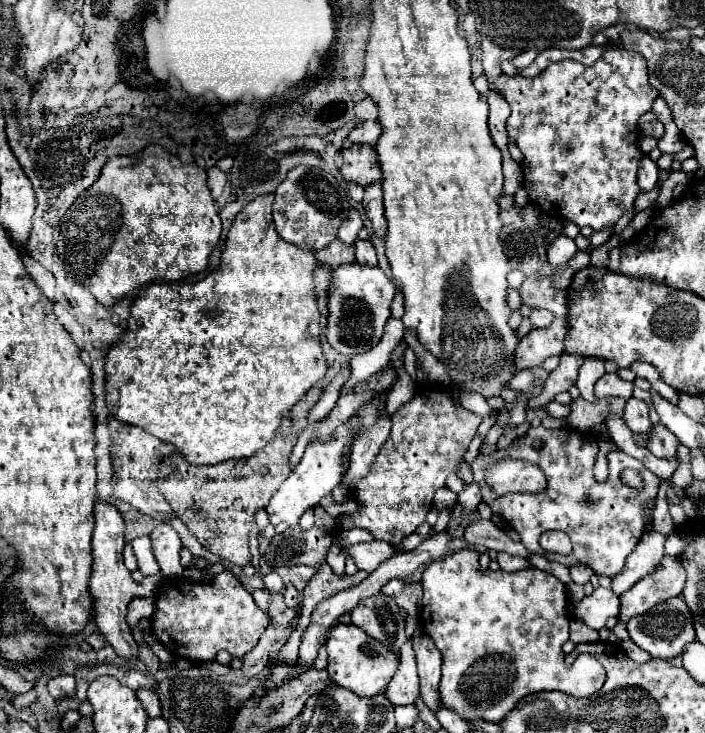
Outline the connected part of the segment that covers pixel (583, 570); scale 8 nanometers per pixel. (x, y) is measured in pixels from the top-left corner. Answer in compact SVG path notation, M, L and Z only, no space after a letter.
M574 564L574 566L570 566L570 576L572 576L572 580L576 582L576 584L586 584L586 582L590 582L590 576L592 576L594 572L590 570L590 566L586 566L586 564Z

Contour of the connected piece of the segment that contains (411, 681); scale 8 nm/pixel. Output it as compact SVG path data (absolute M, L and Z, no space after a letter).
M407 616L405 619L405 632L408 636L406 644L400 650L400 668L390 680L386 688L386 696L394 706L400 704L414 704L420 696L420 686L418 686L418 672L416 666L415 653L413 650L412 634L417 627L417 618Z

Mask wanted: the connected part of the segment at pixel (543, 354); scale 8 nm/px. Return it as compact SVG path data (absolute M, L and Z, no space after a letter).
M554 318L554 322L542 330L530 330L516 346L516 370L542 366L546 358L560 356L564 352L566 330L566 318Z

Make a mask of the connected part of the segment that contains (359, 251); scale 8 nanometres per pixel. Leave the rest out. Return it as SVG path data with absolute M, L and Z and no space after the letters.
M358 240L358 242L354 244L354 248L356 248L356 252L354 252L356 262L366 264L366 266L378 266L376 250L374 250L374 246L372 246L370 240Z

